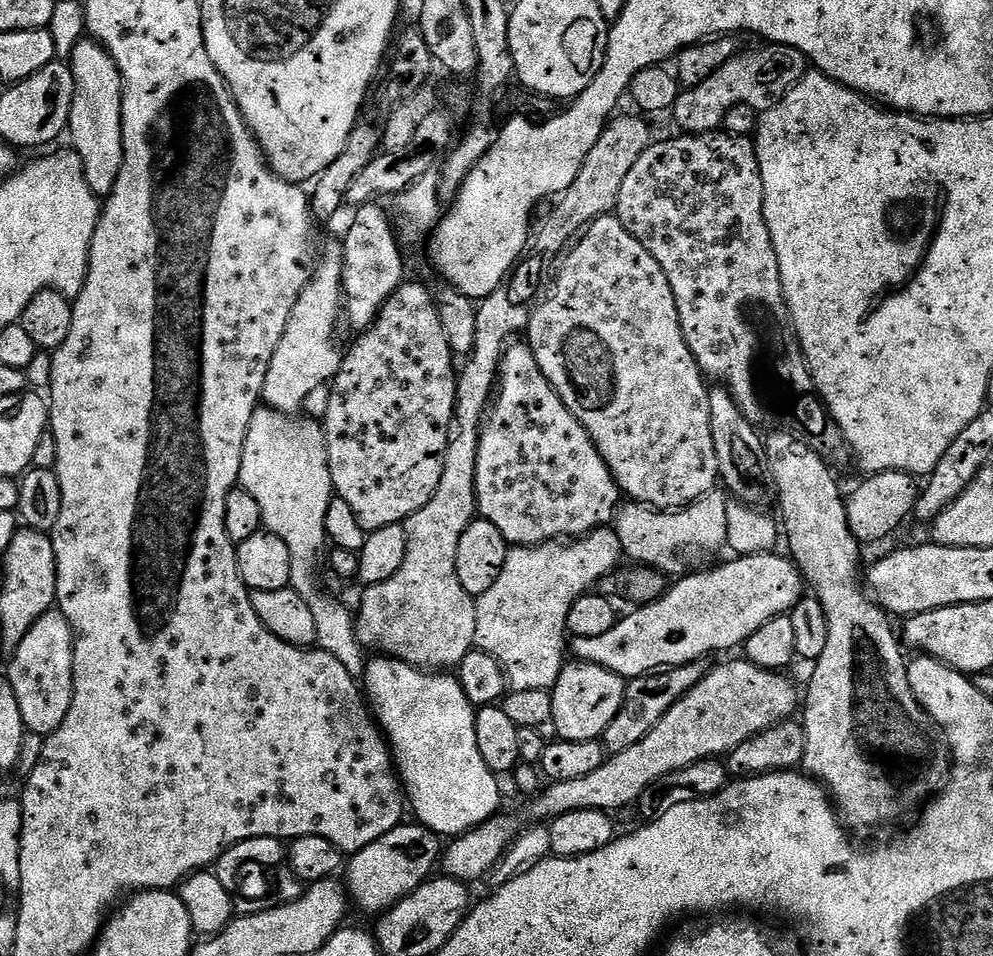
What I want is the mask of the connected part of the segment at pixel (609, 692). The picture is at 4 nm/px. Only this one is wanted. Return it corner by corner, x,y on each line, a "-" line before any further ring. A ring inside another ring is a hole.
577,659
565,663
564,669
558,674
558,682
550,690
554,702
554,726
557,737
574,742
600,740
606,726
610,726
618,710
622,710
625,687
625,677
602,666

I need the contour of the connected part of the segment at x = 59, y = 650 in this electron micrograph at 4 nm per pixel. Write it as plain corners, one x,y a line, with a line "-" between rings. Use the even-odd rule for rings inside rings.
51,610
30,626
29,633
11,653
9,660
12,661
6,675
10,686
14,686
14,695
22,710
22,722
31,735
33,732
39,738
47,738
66,722
66,714
72,705
73,639
70,622
59,610

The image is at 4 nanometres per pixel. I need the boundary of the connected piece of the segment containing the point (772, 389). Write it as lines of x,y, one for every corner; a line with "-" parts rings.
717,130
709,135
680,134
677,140
657,139
647,150
634,162
630,174
622,182
622,190
618,190
618,202
616,203
615,215
626,226
626,230
662,266
662,270
668,279
670,290
674,290
674,302
678,306
678,322
682,326
682,334
698,362
701,372
705,377
712,376
734,398
734,402
742,410
742,414
752,423
757,430
787,430
801,437
808,436
807,443
815,448
821,456
835,462
840,455
845,455
846,445
840,427
833,422
828,414
824,401
820,399
820,393
816,391
816,383
808,363
804,357
804,351
800,348
800,340
796,336
796,329
792,327
792,316
788,313
788,304
784,301
782,290
782,278
778,266
778,254
774,250
774,242
770,238
768,223
764,217
764,187
762,186
762,170
756,157
755,143
746,136
730,136
723,131

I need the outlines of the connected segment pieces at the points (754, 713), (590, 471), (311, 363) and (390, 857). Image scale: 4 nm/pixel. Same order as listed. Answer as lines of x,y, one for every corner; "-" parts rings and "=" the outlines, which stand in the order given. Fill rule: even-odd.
746,658
739,659
732,660
729,664
720,664
717,668
709,667
708,672
698,682
698,686
691,688
678,703
670,706
668,713
653,726
650,734
646,734
642,742
630,746
630,750
609,755
604,764
598,766
598,770
586,774
586,778
570,778
549,783
531,801
532,812
540,819
537,821
544,822
574,810
598,810
612,814
615,813
615,808
628,808
631,804
633,807
650,785
656,784
671,772
682,770
699,760
727,757
748,739
795,717
802,704
802,692
801,689
800,692
796,689
795,682
788,677
788,674
771,672
754,666
=
512,342
504,350
496,390
480,424
474,486
479,519
490,522
490,526
498,526
508,545
521,548
533,548
536,544
556,542
561,538
579,538
596,528
611,525
622,503
620,488
602,454
598,454
582,422
566,410
554,386
550,386
542,370
538,370
538,362
527,343
=
339,243
323,249
314,271
298,302
294,302
294,310
290,314
290,322
286,322
286,330
278,342
278,350
274,350
274,358
270,358
270,366
264,379
263,403
276,412
296,414
301,411
301,404
306,394
318,386
328,384
340,369
342,352
336,349
336,323
342,320
342,270
344,269
344,249
=
419,822
401,823
394,830
382,834
382,838
370,842
370,846
362,851
351,853
346,864
346,887
351,903
355,907
357,904
364,912
383,914
429,879
441,860
441,837

